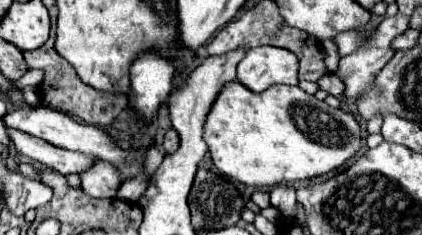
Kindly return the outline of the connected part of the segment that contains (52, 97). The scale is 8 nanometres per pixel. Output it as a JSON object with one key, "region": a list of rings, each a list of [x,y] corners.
{"region":[[[51,33],[49,41],[47,41],[43,47],[39,47],[39,49],[35,49],[35,51],[27,51],[27,53],[25,53],[25,61],[27,61],[27,67],[29,67],[29,69],[43,69],[43,71],[45,71],[45,79],[43,79],[41,89],[39,89],[39,91],[41,91],[41,101],[43,101],[45,105],[51,105],[51,107],[55,107],[55,109],[67,113],[67,115],[79,117],[81,121],[85,121],[85,123],[89,123],[89,125],[107,127],[107,125],[111,125],[111,123],[117,119],[117,115],[127,107],[127,99],[125,99],[125,97],[121,97],[121,95],[111,95],[111,93],[107,95],[107,93],[101,93],[101,91],[97,91],[97,89],[93,91],[93,87],[85,85],[85,83],[77,77],[73,65],[69,65],[59,53],[55,53],[55,33]]]}

